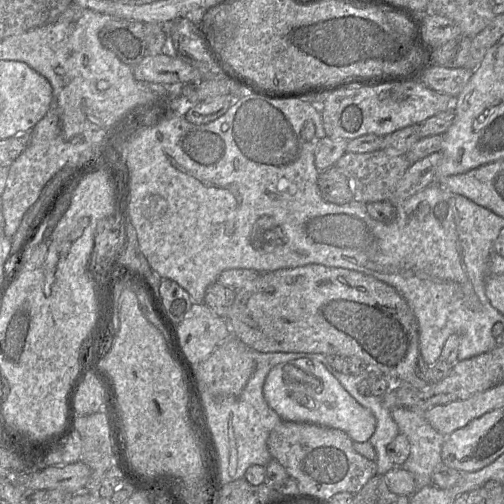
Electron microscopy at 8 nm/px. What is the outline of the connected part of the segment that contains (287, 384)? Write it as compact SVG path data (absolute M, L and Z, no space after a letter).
M302 358L275 366L263 384L263 396L283 421L310 423L345 432L353 442L367 442L376 428L371 411L361 406L317 360Z

